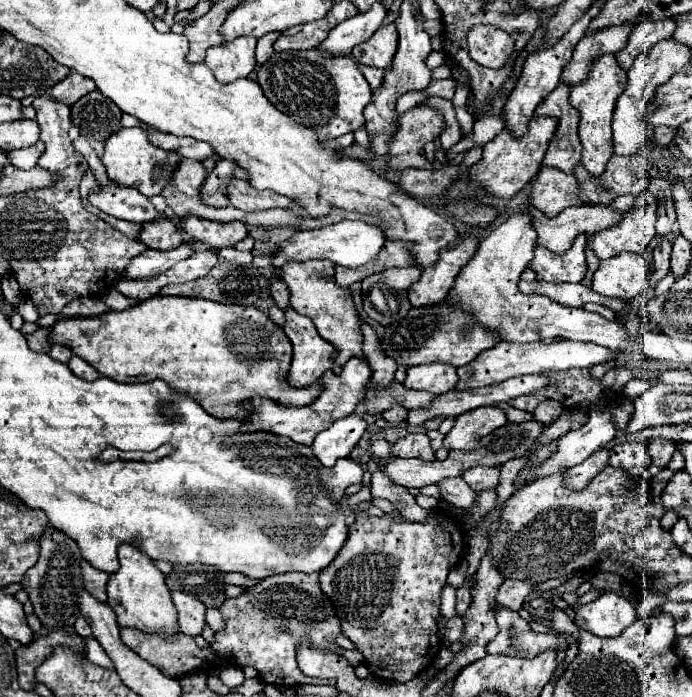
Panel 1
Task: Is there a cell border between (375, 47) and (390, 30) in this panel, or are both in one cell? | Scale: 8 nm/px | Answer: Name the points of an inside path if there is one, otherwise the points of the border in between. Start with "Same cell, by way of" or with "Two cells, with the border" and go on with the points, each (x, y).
Same cell, by way of (386, 41)

